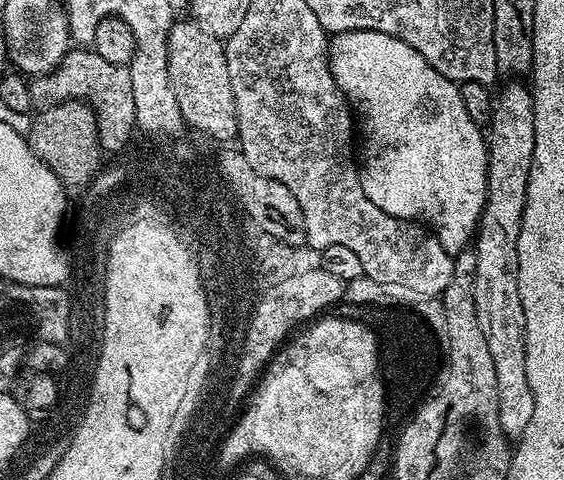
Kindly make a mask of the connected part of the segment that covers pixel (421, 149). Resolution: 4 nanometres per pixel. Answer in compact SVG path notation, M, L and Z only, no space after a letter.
M374 30L335 33L328 46L328 65L332 68L336 85L340 87L341 92L351 101L354 108L356 103L355 111L364 115L364 161L359 161L358 171L366 198L370 198L370 202L374 202L378 210L386 210L386 214L391 216L402 212L404 204L412 204L412 212L460 212L460 184L476 184L476 180L468 180L468 176L464 176L464 160L488 160L488 145L485 133L480 133L483 132L481 125L475 124L470 114L466 114L459 87L442 74L438 74L438 70L431 68L426 58L422 58L422 54L415 52L406 42Z

